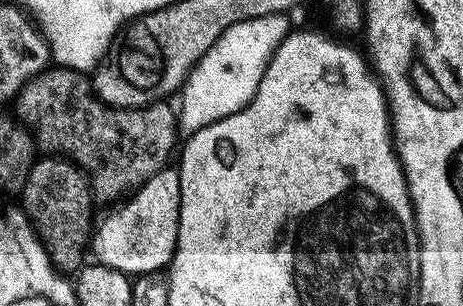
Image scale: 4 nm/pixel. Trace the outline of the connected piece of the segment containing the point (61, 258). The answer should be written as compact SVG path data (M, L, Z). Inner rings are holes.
M40 157L33 162L32 168L30 169L30 177L26 181L22 192L22 210L28 217L29 223L32 225L32 230L36 232L36 238L39 239L40 244L44 246L44 252L48 255L48 260L52 262L53 267L56 268L57 272L60 273L71 273L79 272L80 268L85 266L86 259L84 254L87 256L90 251L90 236L94 231L94 223L92 227L92 207L94 208L94 200L92 197L92 188L88 186L88 177L76 166L75 163L69 163L67 159L63 157Z

